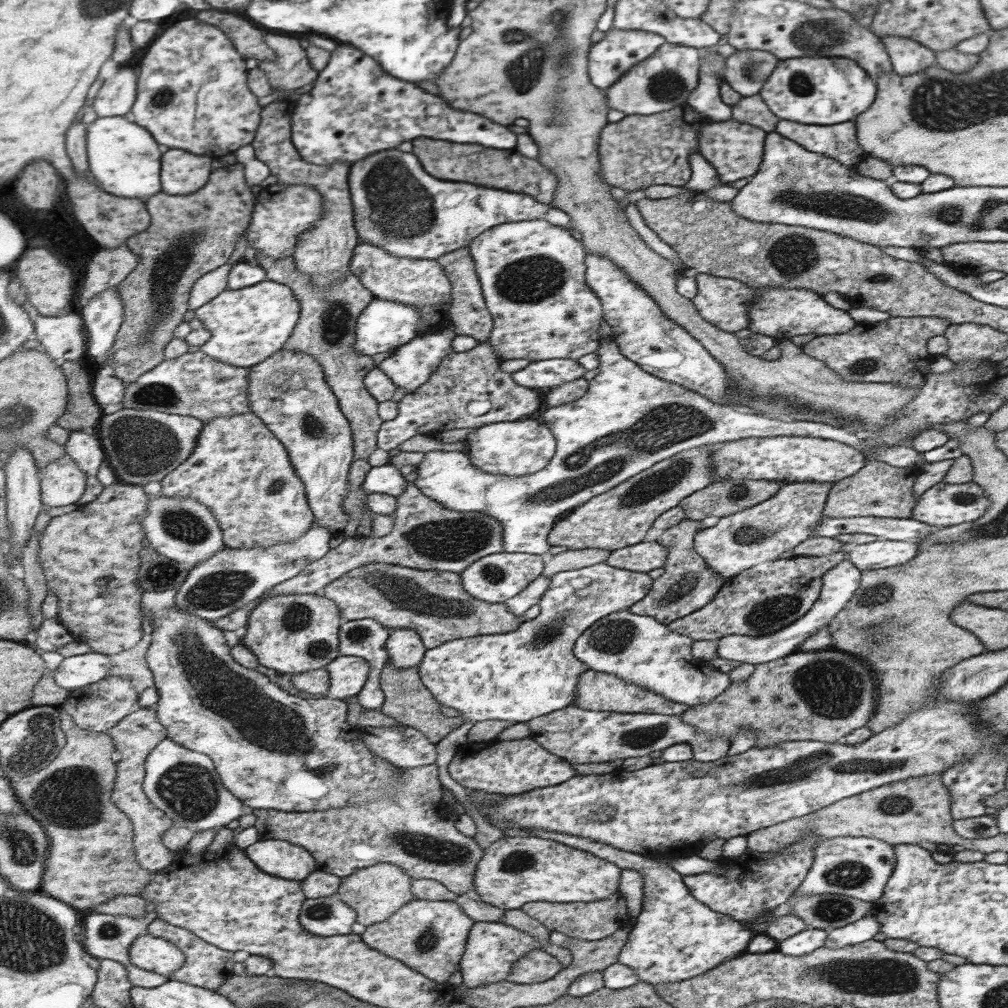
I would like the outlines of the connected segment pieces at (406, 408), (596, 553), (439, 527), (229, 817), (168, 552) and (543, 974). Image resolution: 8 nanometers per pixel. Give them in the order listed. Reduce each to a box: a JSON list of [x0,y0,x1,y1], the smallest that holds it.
[[377,340,539,451],[541,548,610,578],[266,481,503,596],[144,739,247,832],[144,494,226,569],[505,950,561,984]]

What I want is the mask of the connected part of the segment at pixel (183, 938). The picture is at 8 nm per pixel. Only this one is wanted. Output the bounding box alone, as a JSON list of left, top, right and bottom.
[147,919,235,991]

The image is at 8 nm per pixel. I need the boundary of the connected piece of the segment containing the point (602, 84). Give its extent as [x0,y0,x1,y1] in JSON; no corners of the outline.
[588,27,665,90]

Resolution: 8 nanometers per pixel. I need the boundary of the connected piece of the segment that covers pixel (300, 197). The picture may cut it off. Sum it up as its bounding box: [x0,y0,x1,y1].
[247,182,325,264]

